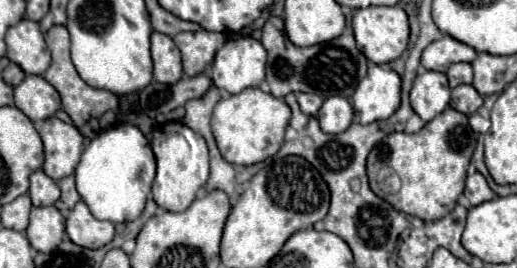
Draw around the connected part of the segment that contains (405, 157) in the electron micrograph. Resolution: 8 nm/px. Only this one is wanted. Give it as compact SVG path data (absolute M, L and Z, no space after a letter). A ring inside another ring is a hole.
M445 109L419 133L389 133L373 147L367 157L369 185L377 197L389 201L397 211L405 215L419 217L423 221L441 219L455 209L457 197L465 189L467 165L475 149L469 147L469 141L471 127L467 123L467 115L455 109ZM385 171L395 171L401 177L399 191L395 191L391 183L385 187L385 183L379 179Z

